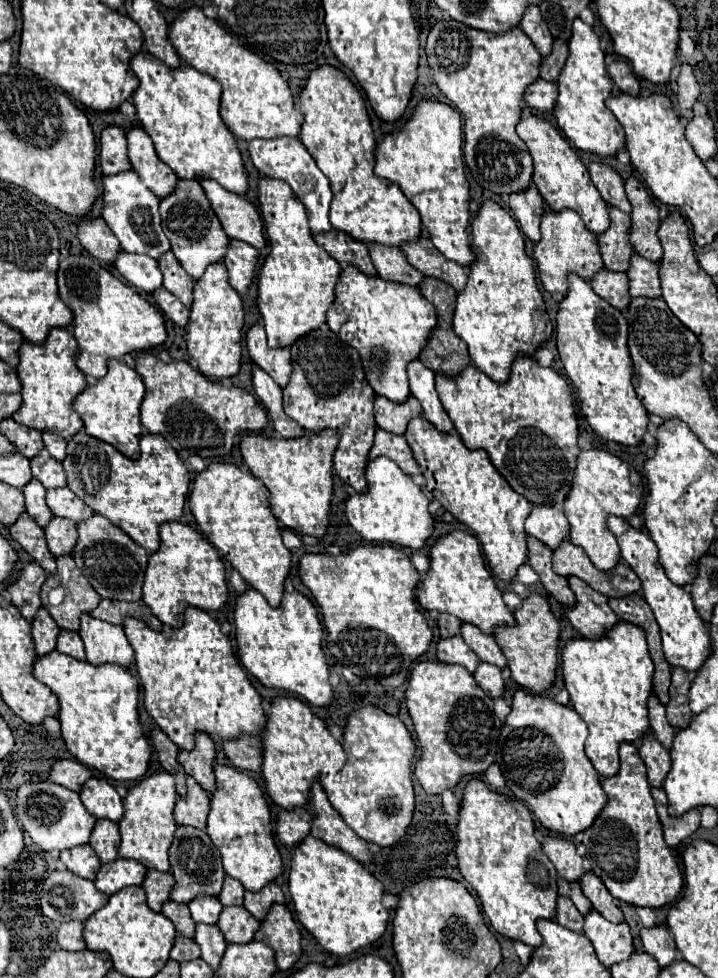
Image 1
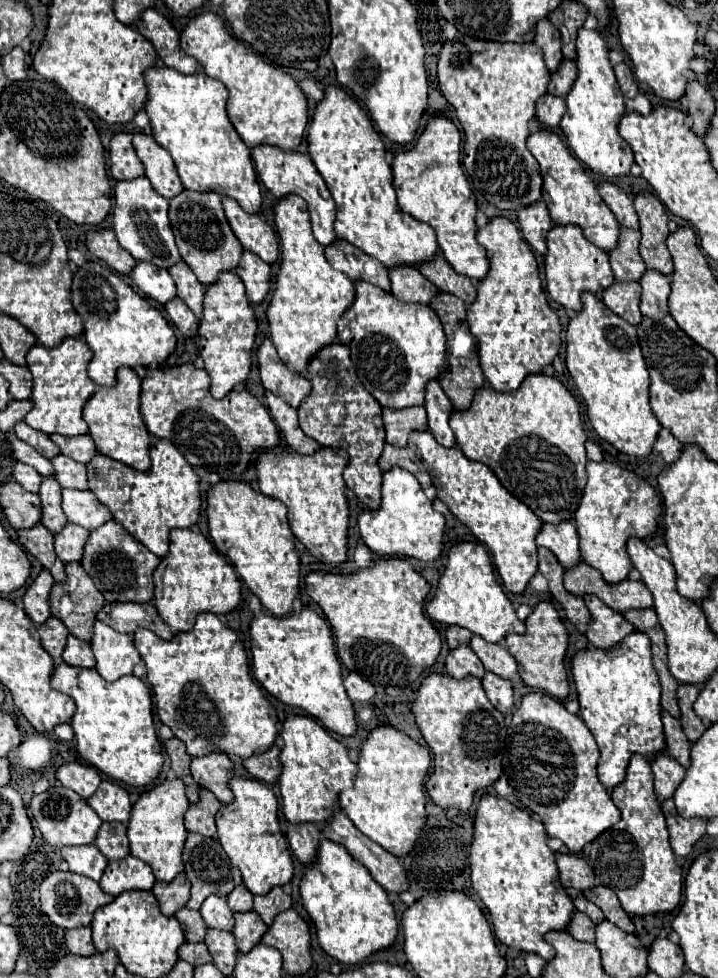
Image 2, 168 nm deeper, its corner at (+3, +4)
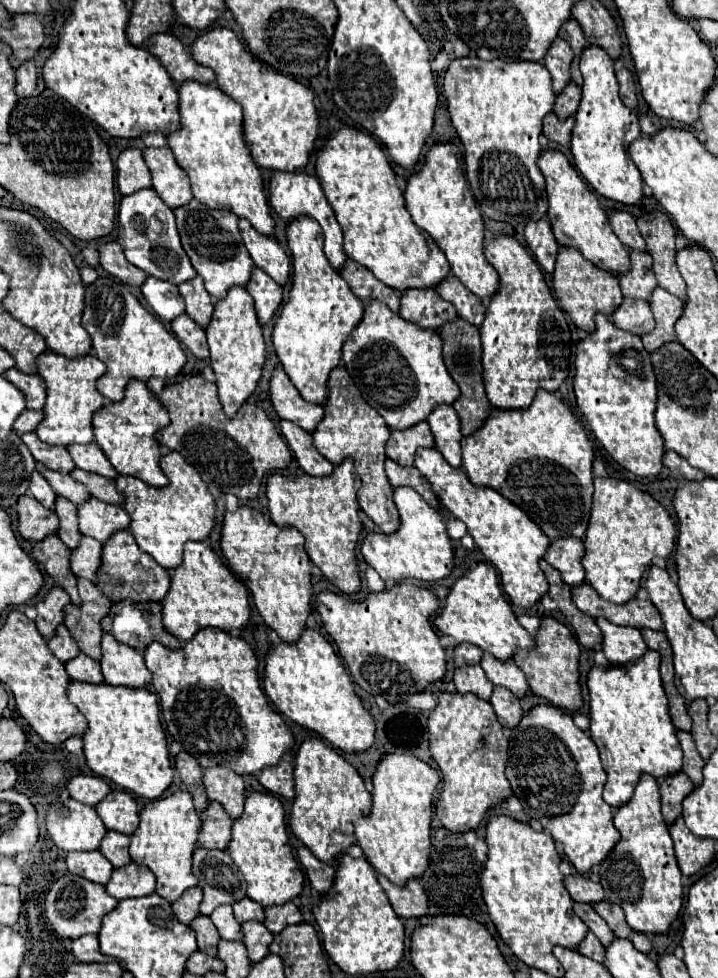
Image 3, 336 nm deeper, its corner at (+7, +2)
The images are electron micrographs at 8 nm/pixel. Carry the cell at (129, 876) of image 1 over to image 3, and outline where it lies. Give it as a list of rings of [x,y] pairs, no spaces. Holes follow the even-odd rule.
[[[130,861],[130,865],[114,869],[110,881],[106,883],[106,891],[116,897],[118,901],[128,897],[144,897],[154,893],[156,877],[150,873],[150,869]]]

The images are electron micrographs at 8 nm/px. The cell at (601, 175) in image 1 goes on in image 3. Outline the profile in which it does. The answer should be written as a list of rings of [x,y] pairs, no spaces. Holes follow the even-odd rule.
[[[612,209],[610,213],[610,225],[614,229],[614,233],[618,235],[618,239],[630,247],[630,249],[640,249],[646,251],[646,243],[636,227],[636,219],[632,217],[632,213],[628,211],[620,211],[620,209]]]

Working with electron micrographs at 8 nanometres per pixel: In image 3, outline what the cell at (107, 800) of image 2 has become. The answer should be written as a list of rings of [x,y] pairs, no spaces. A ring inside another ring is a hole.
[[[110,791],[108,797],[104,797],[94,809],[98,811],[106,829],[132,835],[132,831],[138,827],[138,805],[126,791]]]

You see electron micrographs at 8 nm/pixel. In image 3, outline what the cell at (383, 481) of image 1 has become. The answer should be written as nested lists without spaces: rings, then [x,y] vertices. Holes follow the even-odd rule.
[[[398,487],[394,489],[394,503],[400,515],[400,525],[394,533],[368,533],[360,541],[360,551],[370,567],[378,571],[384,581],[400,581],[400,579],[420,579],[420,581],[438,581],[450,575],[452,561],[452,543],[446,533],[446,525],[438,517],[436,509],[432,509],[414,489]]]

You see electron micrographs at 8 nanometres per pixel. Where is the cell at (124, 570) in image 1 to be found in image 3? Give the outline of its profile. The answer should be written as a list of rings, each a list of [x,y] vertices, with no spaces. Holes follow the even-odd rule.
[[[116,531],[102,545],[102,563],[100,563],[100,569],[96,573],[96,587],[112,603],[118,603],[124,599],[132,599],[136,603],[162,601],[162,597],[166,595],[166,591],[170,587],[170,571],[162,569],[150,555],[142,553],[138,549],[138,545],[134,543],[134,537],[130,537],[128,531]],[[144,557],[148,559],[148,563],[142,561]]]

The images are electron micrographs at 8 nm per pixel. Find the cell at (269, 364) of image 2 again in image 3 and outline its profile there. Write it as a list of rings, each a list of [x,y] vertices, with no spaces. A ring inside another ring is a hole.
[[[278,365],[272,371],[270,379],[270,401],[278,413],[278,417],[294,421],[298,427],[306,429],[308,433],[314,431],[318,425],[324,409],[320,403],[308,403],[302,399],[298,389],[292,385],[284,369]]]

